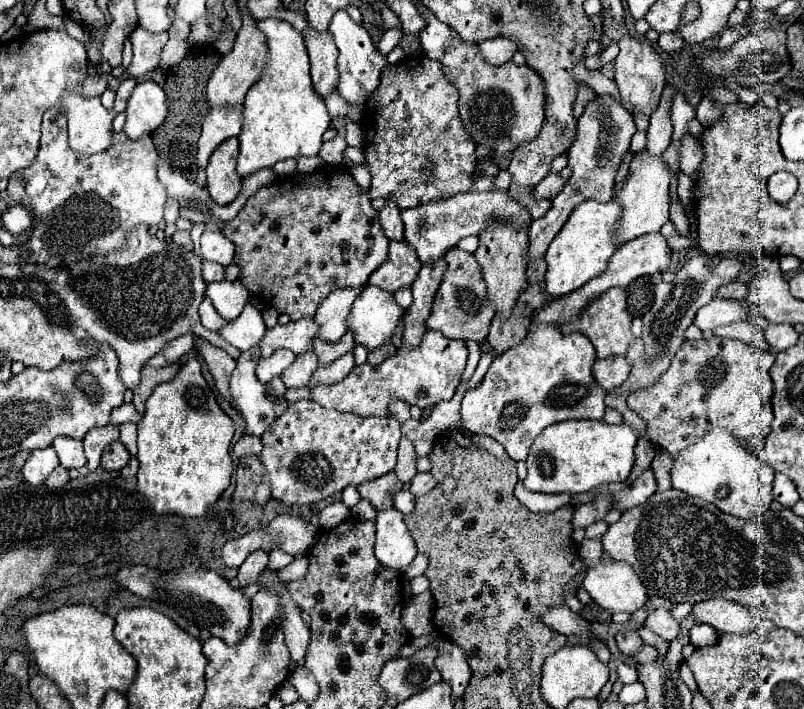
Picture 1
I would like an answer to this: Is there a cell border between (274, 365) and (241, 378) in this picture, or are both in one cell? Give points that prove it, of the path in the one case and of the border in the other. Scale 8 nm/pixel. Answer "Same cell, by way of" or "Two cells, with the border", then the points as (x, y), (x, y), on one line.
Two cells, with the border (262, 357), (259, 360), (259, 363), (257, 364), (255, 370), (257, 378), (261, 382), (269, 383), (275, 377), (280, 376)

